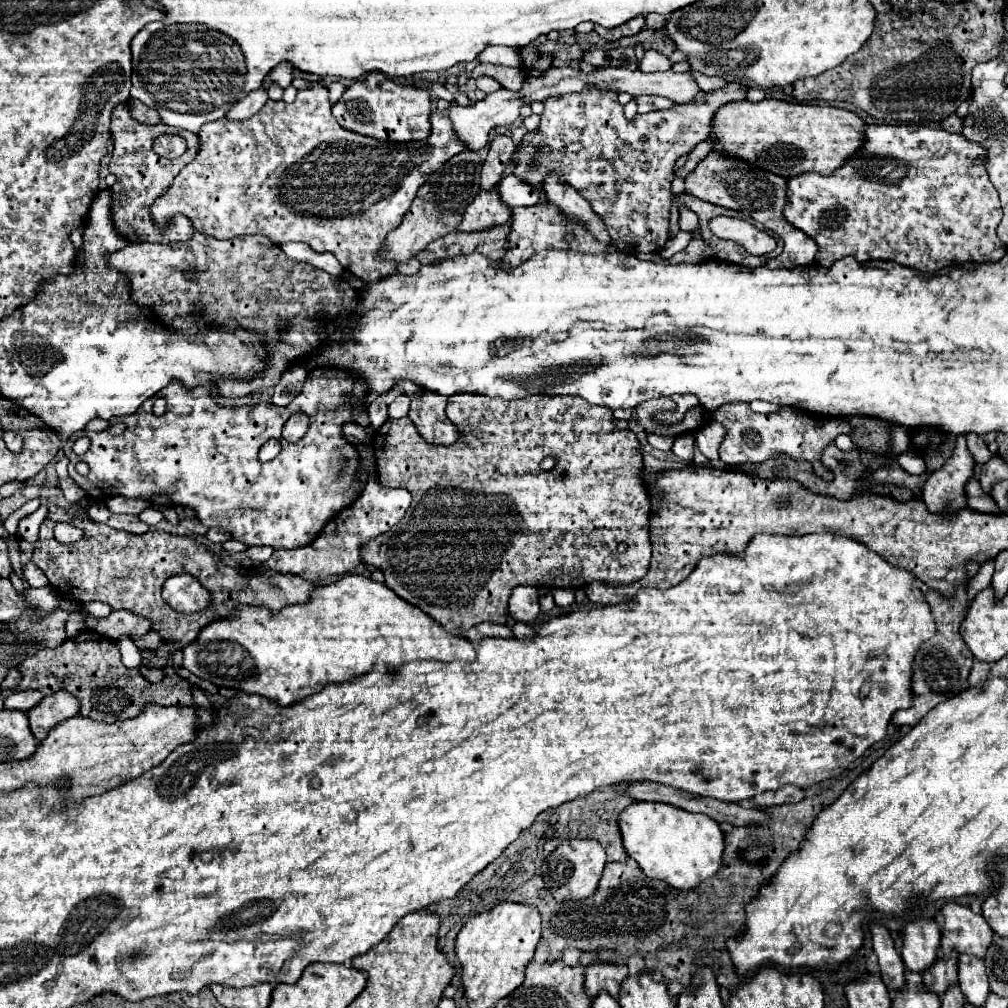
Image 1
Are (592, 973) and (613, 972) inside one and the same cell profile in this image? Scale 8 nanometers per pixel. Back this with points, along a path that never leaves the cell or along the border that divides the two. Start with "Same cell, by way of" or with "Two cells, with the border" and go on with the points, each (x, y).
Same cell, by way of (601, 968)

